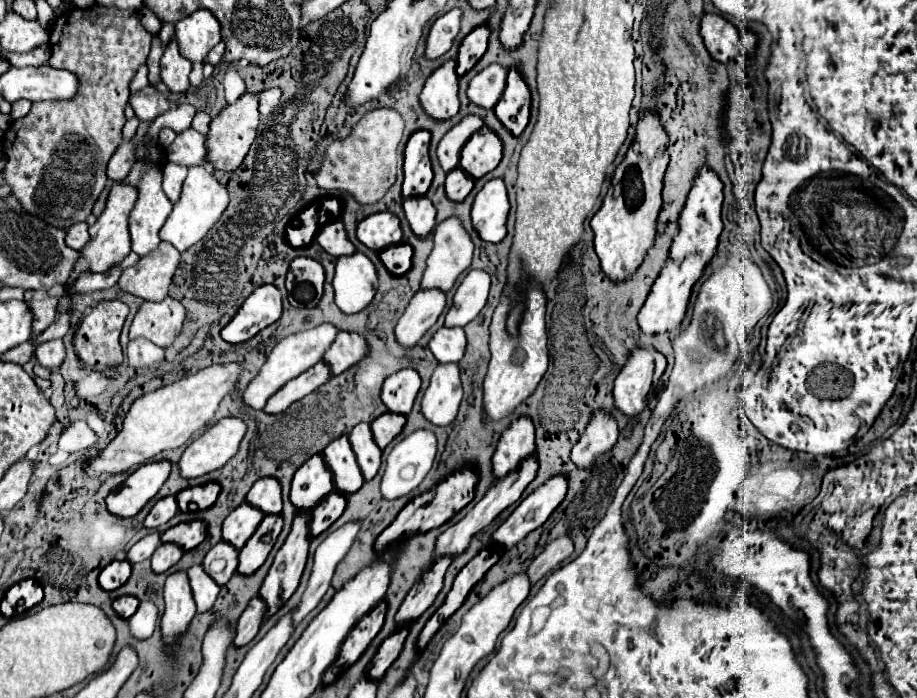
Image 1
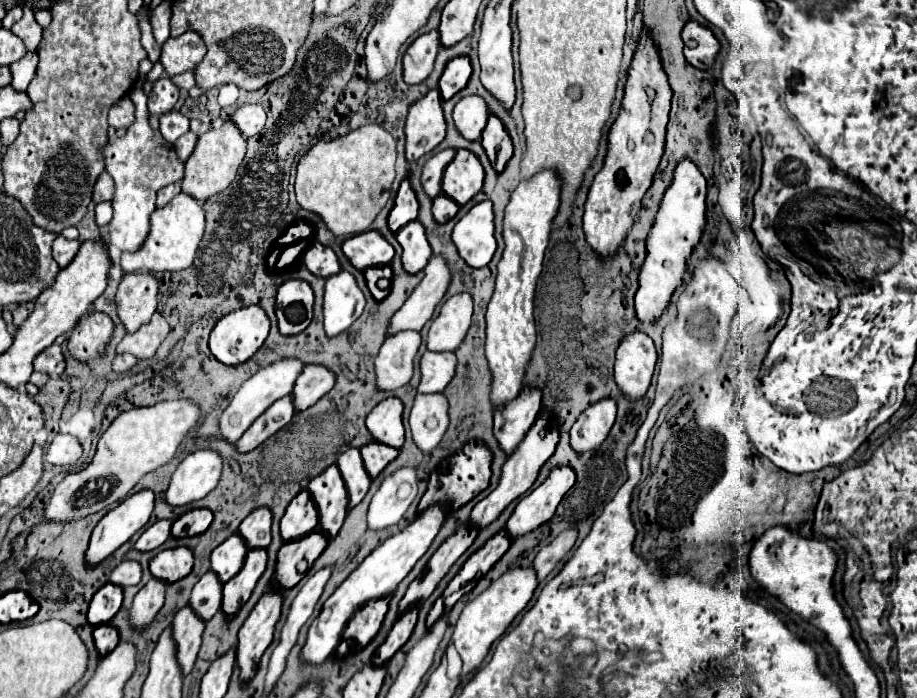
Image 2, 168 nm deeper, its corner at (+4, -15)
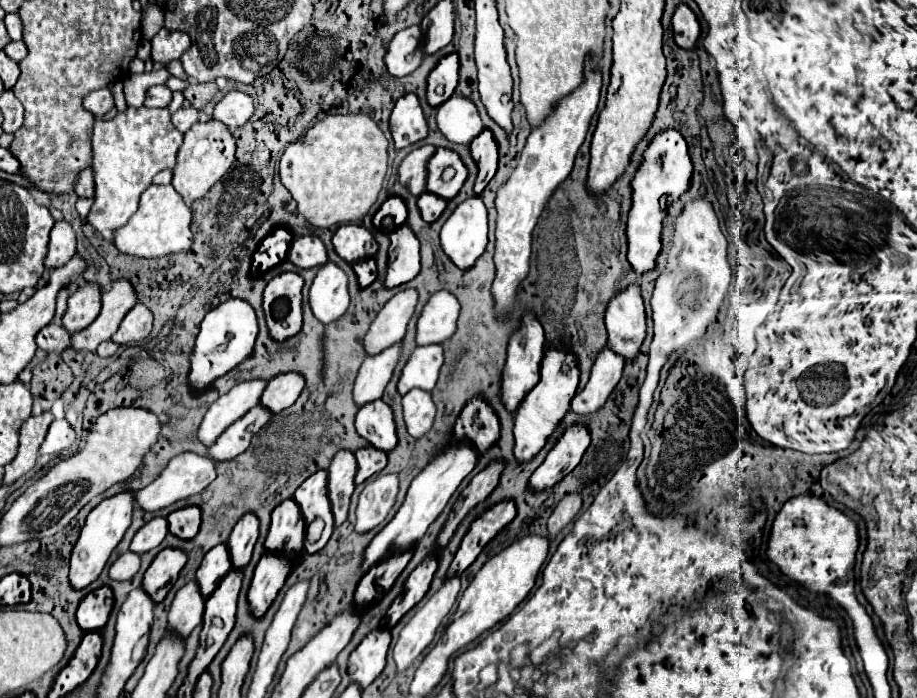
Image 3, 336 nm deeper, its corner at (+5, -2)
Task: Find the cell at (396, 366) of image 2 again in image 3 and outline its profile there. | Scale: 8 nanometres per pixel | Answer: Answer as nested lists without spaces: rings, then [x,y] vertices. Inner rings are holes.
[[[395,343],[393,347],[385,349],[381,355],[373,355],[363,361],[353,387],[353,401],[357,407],[381,399],[385,385],[393,375],[399,355],[401,355],[401,343]]]

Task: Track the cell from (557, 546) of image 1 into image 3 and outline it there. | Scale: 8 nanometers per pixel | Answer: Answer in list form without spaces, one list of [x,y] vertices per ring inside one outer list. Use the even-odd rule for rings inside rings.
[[[571,493],[565,495],[557,505],[555,511],[549,517],[549,537],[555,537],[581,509],[581,495],[579,493]]]

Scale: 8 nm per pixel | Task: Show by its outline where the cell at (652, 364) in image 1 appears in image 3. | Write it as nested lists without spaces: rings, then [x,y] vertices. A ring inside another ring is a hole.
[[[627,285],[617,291],[605,311],[609,347],[623,359],[635,359],[645,339],[645,309],[639,285]]]

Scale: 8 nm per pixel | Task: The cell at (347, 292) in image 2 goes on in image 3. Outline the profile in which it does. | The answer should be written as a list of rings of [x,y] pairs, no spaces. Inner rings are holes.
[[[325,263],[323,267],[319,267],[309,289],[309,305],[313,315],[323,325],[337,321],[347,311],[347,275],[335,263]]]

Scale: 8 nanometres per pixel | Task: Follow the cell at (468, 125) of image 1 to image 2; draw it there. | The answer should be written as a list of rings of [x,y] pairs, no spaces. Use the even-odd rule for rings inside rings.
[[[446,148],[438,154],[434,154],[422,168],[422,186],[428,196],[436,198],[440,194],[440,176],[444,176],[444,168],[450,164],[452,156],[456,154],[456,148]]]

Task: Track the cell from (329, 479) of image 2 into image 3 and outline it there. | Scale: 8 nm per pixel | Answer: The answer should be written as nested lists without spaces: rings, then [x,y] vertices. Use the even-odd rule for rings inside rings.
[[[317,471],[307,481],[303,481],[299,491],[295,491],[293,499],[301,509],[305,525],[309,525],[315,519],[325,521],[321,539],[317,543],[305,543],[305,551],[309,555],[313,555],[327,545],[327,541],[333,533],[333,515],[331,515],[331,503],[327,497],[327,471]]]

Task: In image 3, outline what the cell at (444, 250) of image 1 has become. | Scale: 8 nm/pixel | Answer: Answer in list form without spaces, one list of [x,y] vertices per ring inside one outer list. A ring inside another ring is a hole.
[[[405,289],[403,293],[397,293],[373,319],[369,333],[365,335],[363,347],[365,353],[377,355],[385,351],[387,347],[399,343],[405,335],[407,323],[415,311],[417,305],[417,291]]]

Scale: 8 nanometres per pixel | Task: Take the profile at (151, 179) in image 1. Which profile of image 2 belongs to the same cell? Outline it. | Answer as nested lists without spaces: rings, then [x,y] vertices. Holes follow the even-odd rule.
[[[136,82],[130,92],[130,98],[136,106],[136,122],[132,124],[132,128],[128,128],[124,138],[116,138],[104,148],[106,170],[114,178],[116,186],[116,194],[112,198],[114,216],[108,224],[108,242],[120,248],[122,252],[136,252],[136,248],[144,244],[150,228],[148,220],[156,210],[156,192],[166,184],[182,180],[184,176],[184,164],[176,158],[174,146],[168,144],[160,136],[160,132],[154,132],[148,124],[148,106],[142,82]]]

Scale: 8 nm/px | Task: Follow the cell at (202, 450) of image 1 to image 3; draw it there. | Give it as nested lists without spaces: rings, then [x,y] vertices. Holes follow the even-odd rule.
[[[181,453],[169,461],[169,465],[163,469],[163,473],[153,483],[149,483],[147,487],[143,487],[135,493],[135,503],[143,511],[159,511],[159,509],[173,505],[175,501],[187,499],[187,497],[203,491],[213,479],[215,479],[215,463],[211,459],[201,457],[197,453]]]

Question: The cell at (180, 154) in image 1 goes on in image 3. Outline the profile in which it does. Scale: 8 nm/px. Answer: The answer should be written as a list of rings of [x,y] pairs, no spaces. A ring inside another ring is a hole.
[[[193,107],[177,109],[177,111],[173,113],[173,117],[171,117],[173,125],[175,125],[181,133],[185,133],[193,123],[197,123],[197,119],[199,119],[199,113],[197,113],[197,109],[193,109]]]

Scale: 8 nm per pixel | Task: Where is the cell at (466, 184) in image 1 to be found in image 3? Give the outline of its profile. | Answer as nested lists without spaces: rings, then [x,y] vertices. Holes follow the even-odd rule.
[[[421,193],[419,199],[417,199],[417,207],[419,207],[419,213],[421,217],[427,221],[427,223],[433,223],[441,217],[441,213],[445,211],[447,207],[447,201],[439,199],[437,195],[431,195],[431,193]]]

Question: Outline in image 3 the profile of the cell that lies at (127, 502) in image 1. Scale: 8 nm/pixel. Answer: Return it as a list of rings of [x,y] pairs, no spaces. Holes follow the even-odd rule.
[[[125,491],[125,493],[119,493],[115,497],[109,497],[109,499],[103,499],[89,515],[87,515],[87,521],[81,529],[81,535],[71,551],[71,561],[69,561],[69,583],[71,583],[71,589],[79,591],[79,589],[85,589],[87,585],[91,585],[103,571],[111,551],[119,545],[119,541],[123,539],[127,527],[131,525],[131,511],[133,511],[133,505],[135,505],[135,493],[131,491]]]

